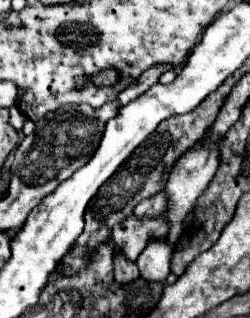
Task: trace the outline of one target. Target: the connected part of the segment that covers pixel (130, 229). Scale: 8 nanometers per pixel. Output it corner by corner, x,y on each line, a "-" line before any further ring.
165,212
161,216
149,218
149,216
125,216
121,224
113,226
113,242
119,244
117,250
123,252
129,260
135,260
141,250
147,246
153,238
163,238
169,232
169,224
165,224

